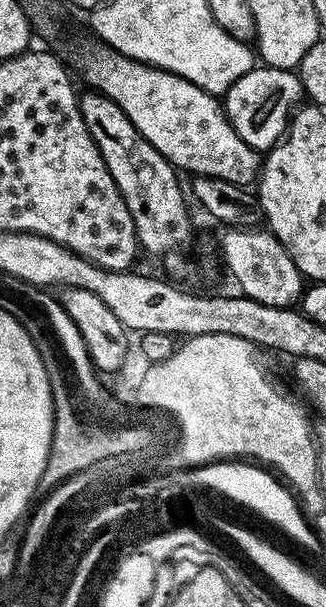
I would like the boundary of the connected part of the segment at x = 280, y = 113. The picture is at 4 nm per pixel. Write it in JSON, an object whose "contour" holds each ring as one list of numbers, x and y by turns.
{"contour":[[253,67,223,93,222,104,234,131,242,135,242,143,257,151,267,151,288,132,288,123,304,96,304,84,293,70]]}

